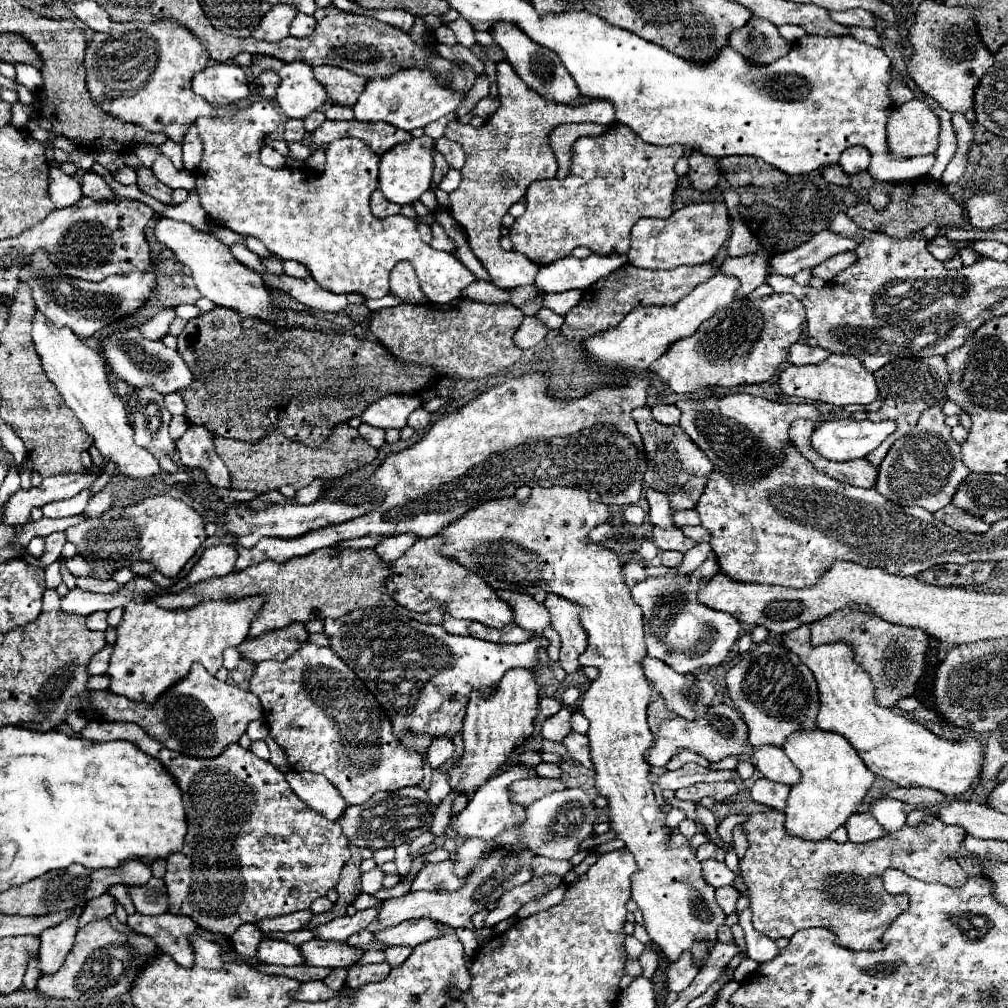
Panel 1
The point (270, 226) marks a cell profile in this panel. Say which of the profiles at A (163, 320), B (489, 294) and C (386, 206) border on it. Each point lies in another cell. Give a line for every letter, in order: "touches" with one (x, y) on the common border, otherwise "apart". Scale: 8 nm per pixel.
A: apart
B: touches (466, 287)
C: touches (372, 213)

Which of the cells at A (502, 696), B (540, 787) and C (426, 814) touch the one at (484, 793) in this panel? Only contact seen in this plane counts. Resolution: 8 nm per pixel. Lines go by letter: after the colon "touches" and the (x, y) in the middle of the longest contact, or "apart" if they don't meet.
A: touches (481, 786)
B: touches (509, 794)
C: apart

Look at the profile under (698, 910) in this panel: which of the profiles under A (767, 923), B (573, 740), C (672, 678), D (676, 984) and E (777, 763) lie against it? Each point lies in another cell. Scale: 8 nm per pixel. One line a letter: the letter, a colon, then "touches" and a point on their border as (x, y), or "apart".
A: apart
B: touches (589, 750)
C: touches (643, 672)
D: touches (680, 955)
E: apart

